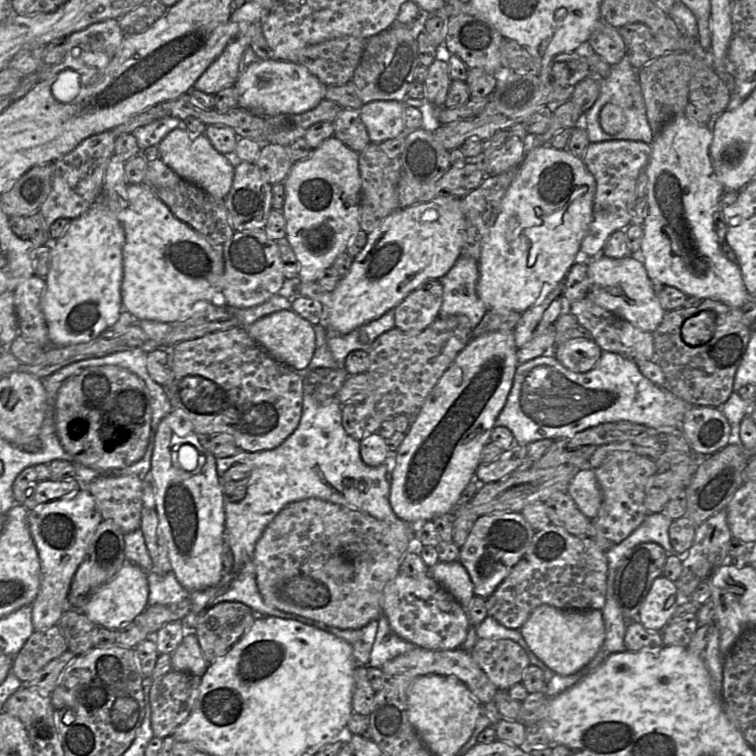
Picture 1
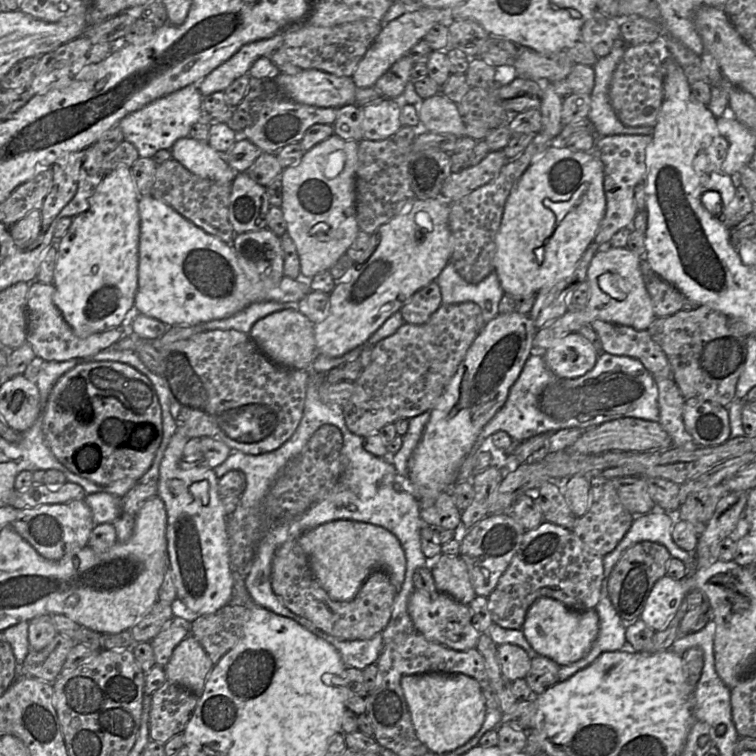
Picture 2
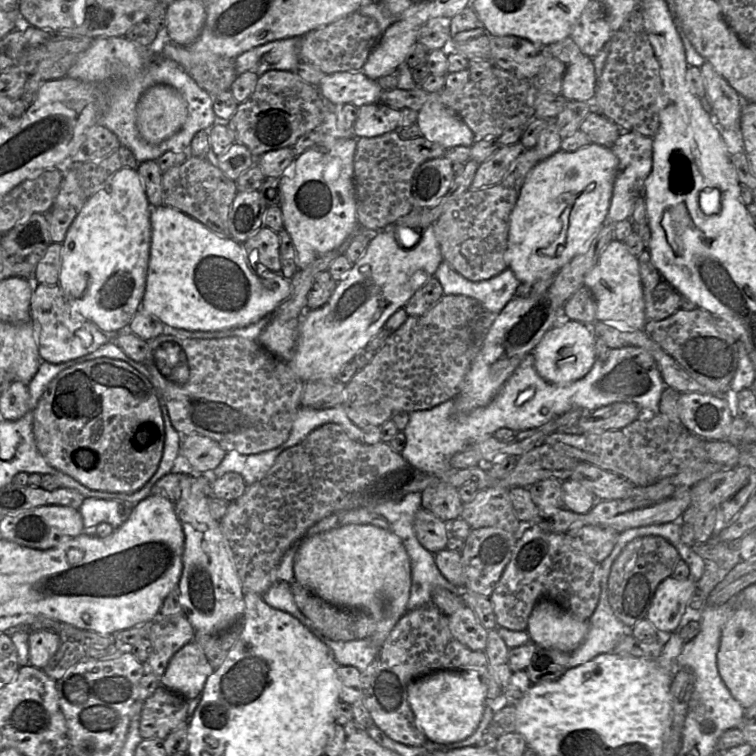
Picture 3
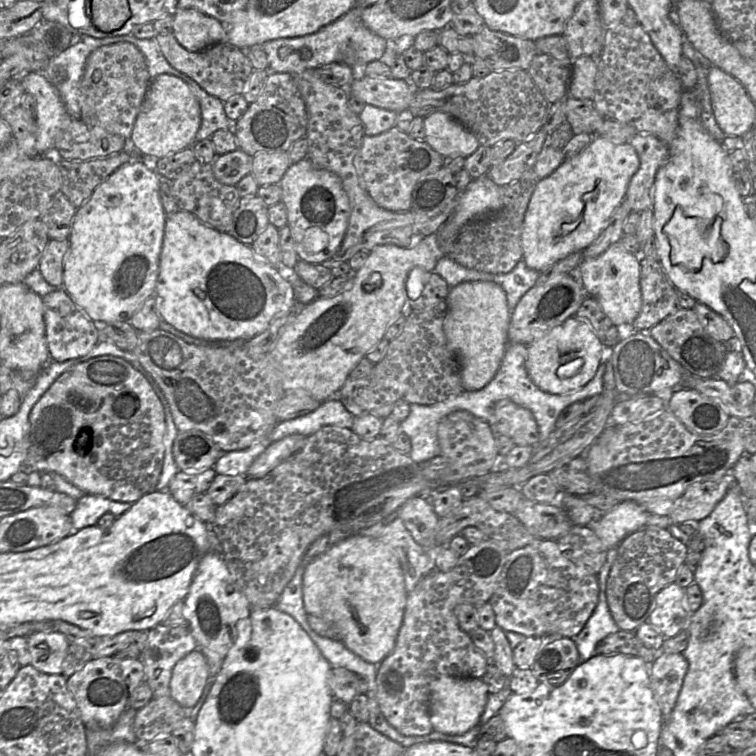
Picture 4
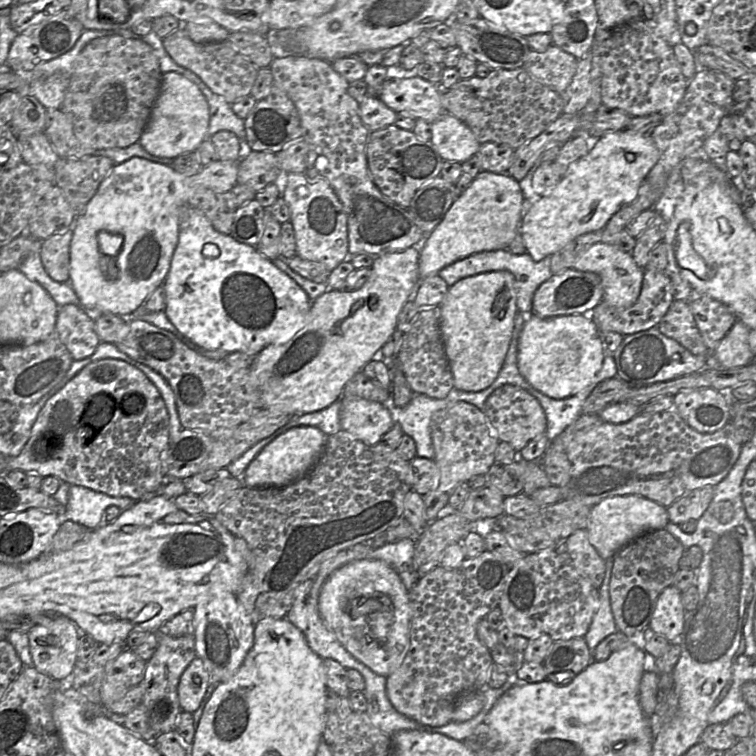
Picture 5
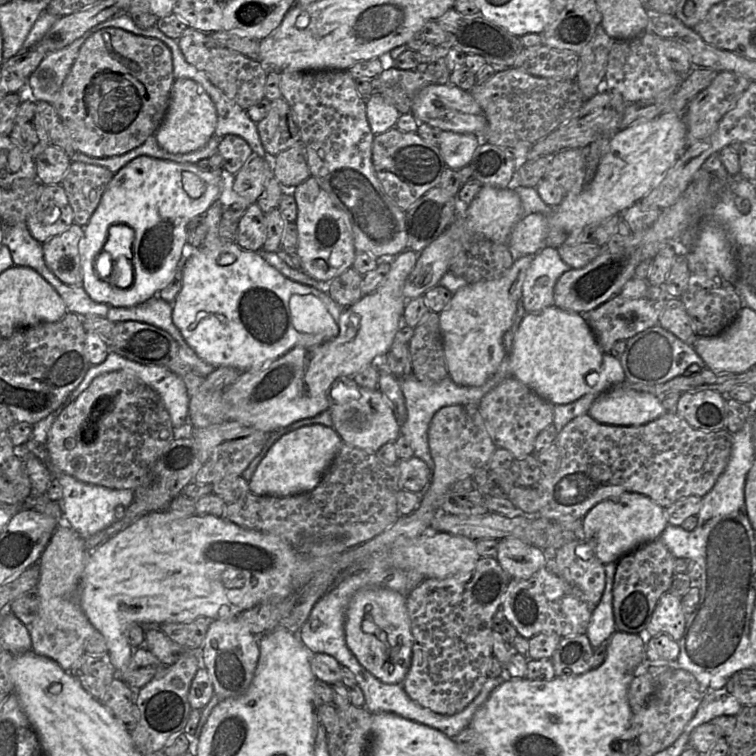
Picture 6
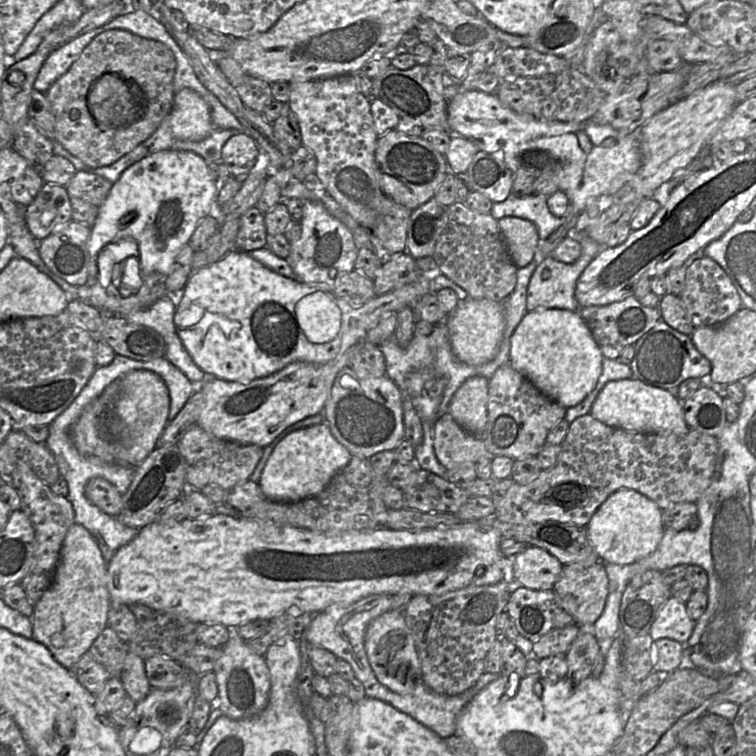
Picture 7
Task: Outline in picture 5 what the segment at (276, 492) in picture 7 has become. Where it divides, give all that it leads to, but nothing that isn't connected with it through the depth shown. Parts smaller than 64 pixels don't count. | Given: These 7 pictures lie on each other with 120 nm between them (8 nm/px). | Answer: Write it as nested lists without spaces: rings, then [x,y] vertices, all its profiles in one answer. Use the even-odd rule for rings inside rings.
[[[300,426],[289,429],[269,443],[249,464],[241,477],[251,488],[283,487],[306,475],[323,452],[327,435],[319,428]]]

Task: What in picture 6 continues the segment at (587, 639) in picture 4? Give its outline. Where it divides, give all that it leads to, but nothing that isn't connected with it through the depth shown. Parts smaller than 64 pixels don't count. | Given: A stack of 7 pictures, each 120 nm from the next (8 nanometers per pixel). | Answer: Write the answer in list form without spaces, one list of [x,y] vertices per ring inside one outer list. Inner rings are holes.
[[[615,562],[604,565],[605,588],[599,603],[594,607],[586,635],[593,648],[610,639],[618,631],[613,614],[613,581],[616,571]]]

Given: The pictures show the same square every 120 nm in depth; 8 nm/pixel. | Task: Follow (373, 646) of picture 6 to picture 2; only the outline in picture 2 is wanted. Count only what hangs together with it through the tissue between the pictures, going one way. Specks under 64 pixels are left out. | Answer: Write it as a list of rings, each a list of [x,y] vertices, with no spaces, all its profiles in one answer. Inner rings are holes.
[[[339,519],[321,524],[302,534],[298,543],[308,557],[313,576],[337,601],[353,599],[366,578],[375,570],[384,570],[399,590],[406,573],[402,545],[389,530],[367,522]]]

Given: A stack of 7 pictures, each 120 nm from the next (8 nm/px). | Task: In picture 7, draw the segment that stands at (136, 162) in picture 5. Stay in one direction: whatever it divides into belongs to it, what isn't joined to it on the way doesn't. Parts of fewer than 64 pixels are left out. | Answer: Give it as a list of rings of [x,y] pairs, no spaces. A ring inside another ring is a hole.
[[[162,150],[150,154],[128,167],[112,184],[94,224],[91,226],[87,249],[90,255],[88,280],[96,283],[99,272],[98,258],[101,253],[103,260],[109,257],[102,254],[104,248],[121,240],[133,240],[138,246],[138,262],[143,282],[147,274],[159,273],[167,276],[181,249],[188,244],[195,228],[202,218],[208,216],[213,200],[216,200],[216,186],[207,162],[191,151]]]

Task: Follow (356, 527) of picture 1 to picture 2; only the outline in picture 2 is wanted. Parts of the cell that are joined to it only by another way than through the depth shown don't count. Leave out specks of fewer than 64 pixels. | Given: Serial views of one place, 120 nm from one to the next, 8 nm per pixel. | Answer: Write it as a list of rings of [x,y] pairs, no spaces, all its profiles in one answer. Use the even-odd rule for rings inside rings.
[[[297,540],[286,541],[276,551],[272,560],[271,585],[289,610],[342,640],[367,640],[382,633],[391,618],[394,598],[398,592],[389,575],[379,569],[366,578],[353,599],[332,599],[313,576],[308,557]]]

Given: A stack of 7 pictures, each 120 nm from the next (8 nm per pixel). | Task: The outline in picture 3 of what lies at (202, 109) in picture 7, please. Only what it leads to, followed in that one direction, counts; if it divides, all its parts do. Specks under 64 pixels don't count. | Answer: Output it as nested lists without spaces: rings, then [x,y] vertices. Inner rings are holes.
[[[156,84],[141,95],[136,108],[136,124],[145,141],[160,144],[182,128],[187,114],[187,103],[174,87]]]

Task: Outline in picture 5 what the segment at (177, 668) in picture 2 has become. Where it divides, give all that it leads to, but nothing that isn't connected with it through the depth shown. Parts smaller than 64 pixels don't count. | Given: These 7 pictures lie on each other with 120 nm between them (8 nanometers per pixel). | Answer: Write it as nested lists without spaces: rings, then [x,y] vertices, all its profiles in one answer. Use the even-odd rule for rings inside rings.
[[[195,657],[182,673],[178,684],[178,698],[182,711],[195,712],[208,689],[210,676],[203,661]]]

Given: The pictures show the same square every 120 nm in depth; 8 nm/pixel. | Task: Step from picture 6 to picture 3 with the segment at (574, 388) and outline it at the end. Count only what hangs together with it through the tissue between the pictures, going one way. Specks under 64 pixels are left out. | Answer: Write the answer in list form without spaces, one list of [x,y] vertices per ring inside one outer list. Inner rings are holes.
[[[562,319],[550,329],[533,350],[535,370],[545,381],[568,384],[583,378],[596,361],[595,338],[590,326],[579,321]]]

